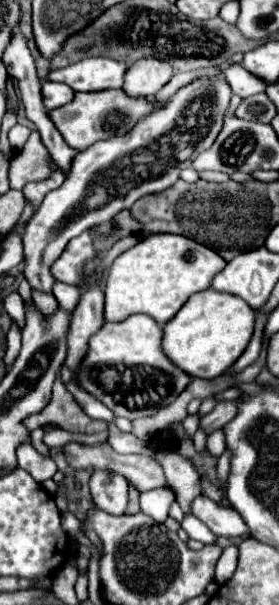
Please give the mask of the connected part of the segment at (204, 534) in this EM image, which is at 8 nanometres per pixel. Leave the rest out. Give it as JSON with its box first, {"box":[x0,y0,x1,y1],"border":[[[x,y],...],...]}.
{"box":[182,514,216,544],"border":[[[186,514],[186,516],[184,516],[184,520],[182,520],[182,530],[186,530],[190,538],[200,540],[200,542],[204,542],[204,544],[214,544],[214,540],[216,540],[216,536],[210,532],[210,528],[206,528],[206,524],[202,524],[202,522],[200,522],[196,516],[192,516],[192,514]]]}

